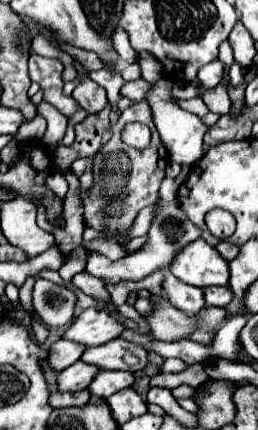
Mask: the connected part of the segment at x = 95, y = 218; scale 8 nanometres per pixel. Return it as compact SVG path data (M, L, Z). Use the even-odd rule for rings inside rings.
M145 100L135 102L131 108L121 112L119 120L113 124L113 136L101 148L101 152L103 152L103 162L99 162L101 168L93 168L95 188L89 194L81 192L81 198L83 198L83 204L85 204L83 218L85 218L87 224L91 224L99 232L103 232L105 228L109 228L109 230L127 230L133 224L133 220L135 220L135 216L141 208L157 202L159 184L165 178L165 168L167 168L167 160L169 160L167 150L161 144L159 134L153 126L151 108ZM129 122L141 122L141 124L147 124L151 128L151 144L147 148L139 150L139 148L127 146L121 140L121 132ZM159 154L161 154L161 160L159 160Z

